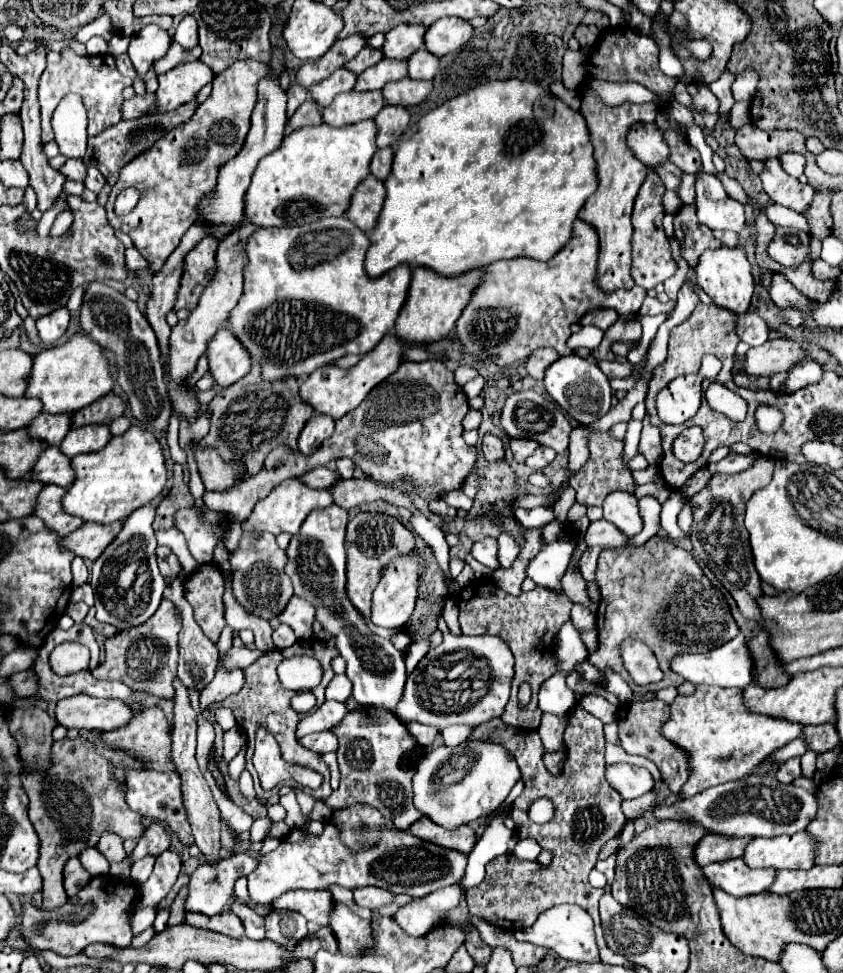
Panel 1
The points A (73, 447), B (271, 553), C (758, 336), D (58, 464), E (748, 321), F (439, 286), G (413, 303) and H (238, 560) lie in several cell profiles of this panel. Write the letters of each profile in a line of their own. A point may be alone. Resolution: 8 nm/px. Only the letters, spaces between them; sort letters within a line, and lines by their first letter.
A
B H
C E
D
F G

